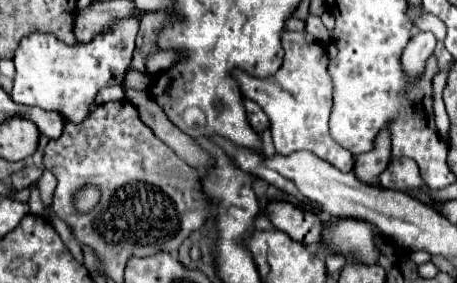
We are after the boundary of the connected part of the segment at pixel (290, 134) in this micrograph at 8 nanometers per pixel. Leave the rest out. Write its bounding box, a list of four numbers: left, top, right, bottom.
[233,31,351,171]

